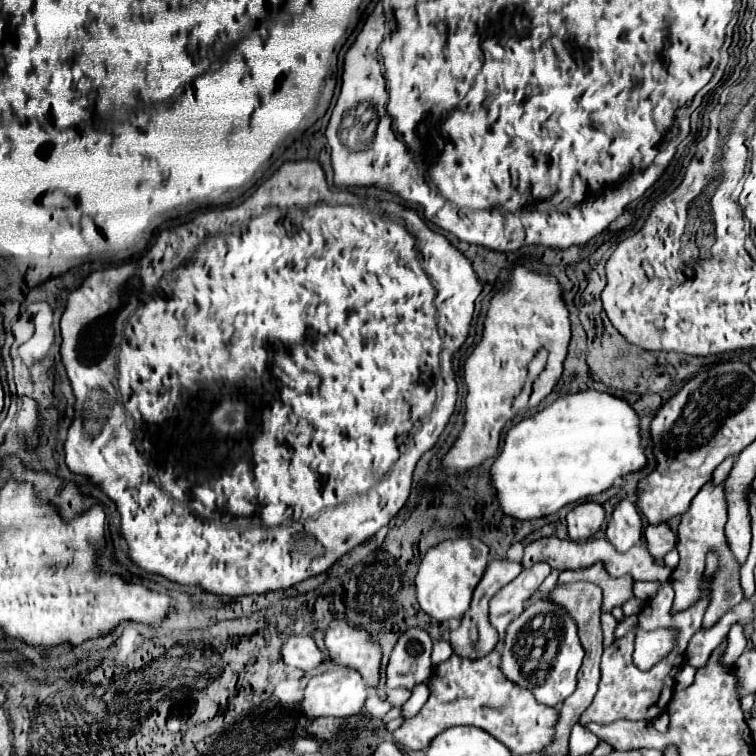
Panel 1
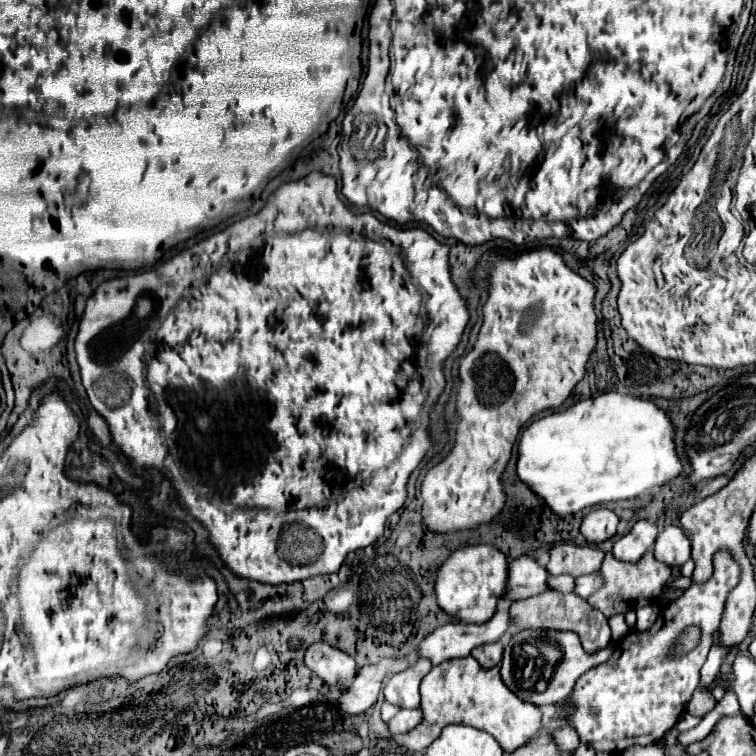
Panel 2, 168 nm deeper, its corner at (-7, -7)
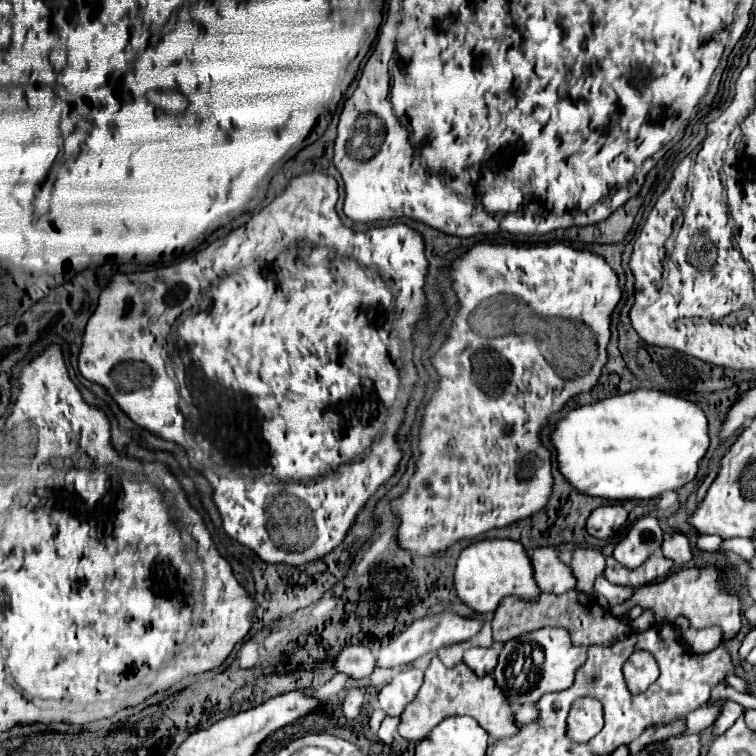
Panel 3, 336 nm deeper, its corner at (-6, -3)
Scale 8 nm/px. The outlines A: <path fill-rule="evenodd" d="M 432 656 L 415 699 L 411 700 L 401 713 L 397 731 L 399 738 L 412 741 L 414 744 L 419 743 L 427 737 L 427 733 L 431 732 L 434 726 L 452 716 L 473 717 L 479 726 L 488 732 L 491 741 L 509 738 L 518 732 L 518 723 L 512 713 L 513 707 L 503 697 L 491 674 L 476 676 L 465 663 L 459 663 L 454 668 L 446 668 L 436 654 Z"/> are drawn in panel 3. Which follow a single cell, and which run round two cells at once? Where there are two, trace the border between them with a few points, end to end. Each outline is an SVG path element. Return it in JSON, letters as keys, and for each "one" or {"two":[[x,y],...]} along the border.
{"A":"one"}

